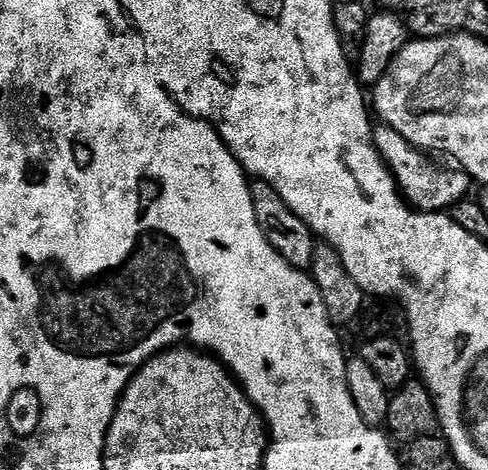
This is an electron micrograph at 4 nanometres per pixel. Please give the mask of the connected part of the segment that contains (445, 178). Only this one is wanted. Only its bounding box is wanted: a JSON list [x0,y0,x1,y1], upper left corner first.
[373,122,471,212]

